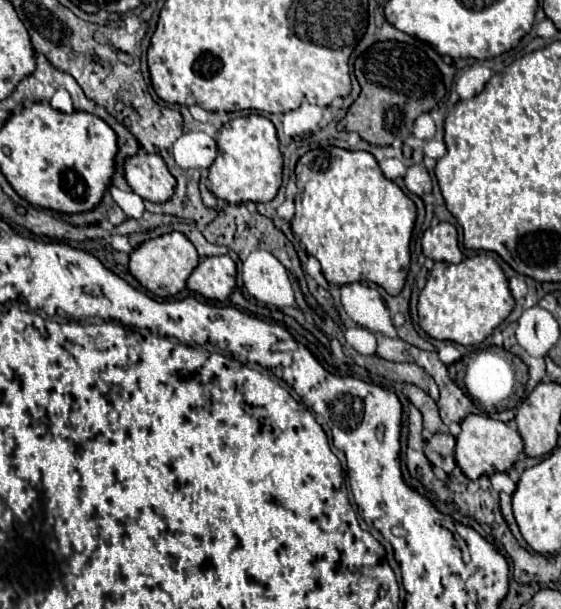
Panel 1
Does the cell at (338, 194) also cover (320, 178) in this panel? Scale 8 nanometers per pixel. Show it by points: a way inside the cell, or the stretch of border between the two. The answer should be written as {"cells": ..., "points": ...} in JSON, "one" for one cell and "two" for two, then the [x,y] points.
{"cells":"one","points":[[338,190]]}

